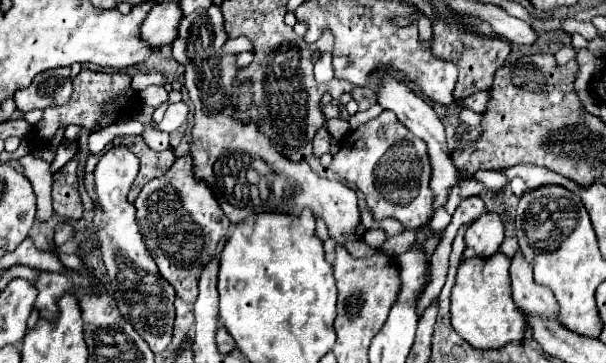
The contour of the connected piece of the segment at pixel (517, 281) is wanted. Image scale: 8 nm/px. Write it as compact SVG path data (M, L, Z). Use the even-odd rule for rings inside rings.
M516 251L516 255L512 257L510 279L512 279L512 299L520 311L524 311L526 315L536 313L558 321L558 305L552 291L534 281L530 263L526 263L520 251Z

